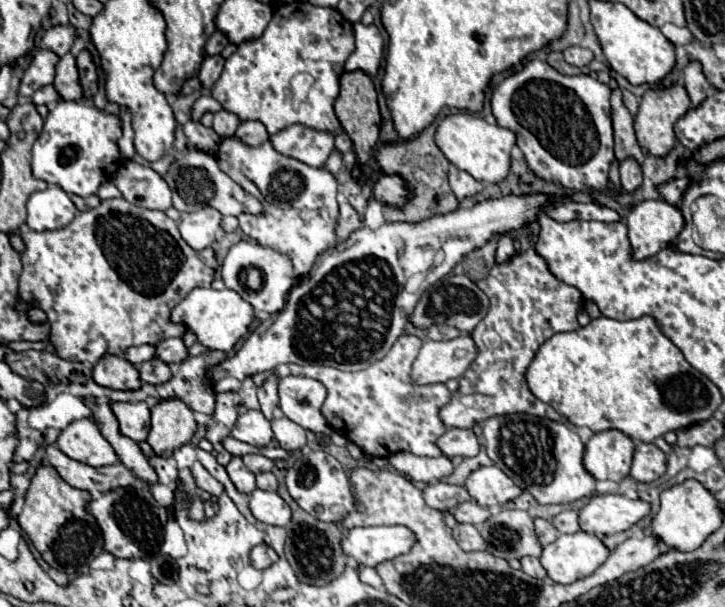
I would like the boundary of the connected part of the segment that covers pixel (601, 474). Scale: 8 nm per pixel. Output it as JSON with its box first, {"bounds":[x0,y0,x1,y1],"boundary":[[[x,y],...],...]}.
{"bounds":[583,430,635,482],"boundary":[[[619,430],[597,432],[587,444],[583,466],[595,480],[621,482],[631,468],[635,444]]]}

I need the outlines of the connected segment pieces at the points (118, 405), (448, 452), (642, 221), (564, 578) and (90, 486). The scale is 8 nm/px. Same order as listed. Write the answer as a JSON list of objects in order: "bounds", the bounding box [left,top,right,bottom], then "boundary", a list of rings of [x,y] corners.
[{"bounds":[111,402,149,442],"boundary":[[[115,402],[111,410],[119,422],[119,432],[135,442],[147,438],[149,432],[149,406],[145,402]]]},{"bounds":[437,428,479,458],"boundary":[[[447,428],[445,434],[437,438],[437,446],[449,458],[465,458],[465,456],[475,456],[479,452],[479,442],[473,430]]]},{"bounds":[627,200,683,260],"boundary":[[[663,200],[637,204],[627,216],[627,230],[633,260],[645,260],[667,248],[683,228],[679,208]]]},{"bounds":[541,530,609,584],"boundary":[[[583,530],[561,534],[541,552],[541,564],[547,576],[557,584],[573,584],[591,576],[609,556],[605,544]]]},{"bounds":[45,446,133,494],"boundary":[[[47,446],[45,452],[47,452],[47,464],[53,466],[59,472],[59,476],[73,488],[99,494],[99,492],[109,492],[119,486],[133,484],[133,476],[123,464],[93,468],[83,462],[71,460],[69,456],[63,456],[63,452],[59,452],[59,448],[55,446]]]}]

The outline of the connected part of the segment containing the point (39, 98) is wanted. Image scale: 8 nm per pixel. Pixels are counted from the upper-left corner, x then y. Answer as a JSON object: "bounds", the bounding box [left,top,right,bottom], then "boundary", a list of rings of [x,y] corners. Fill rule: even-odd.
{"bounds":[33,84,59,106],"boundary":[[[49,84],[49,86],[43,86],[39,88],[35,94],[33,94],[33,102],[39,106],[39,104],[47,104],[47,106],[53,106],[57,102],[59,94],[55,92],[55,88]]]}

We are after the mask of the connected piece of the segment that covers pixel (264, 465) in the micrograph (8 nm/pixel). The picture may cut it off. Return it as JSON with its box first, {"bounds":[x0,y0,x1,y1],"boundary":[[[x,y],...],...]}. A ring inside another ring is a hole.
{"bounds":[243,454,273,474],"boundary":[[[253,454],[253,456],[243,456],[243,464],[253,472],[253,474],[261,474],[261,472],[269,472],[273,470],[273,460],[261,456],[261,454]]]}

